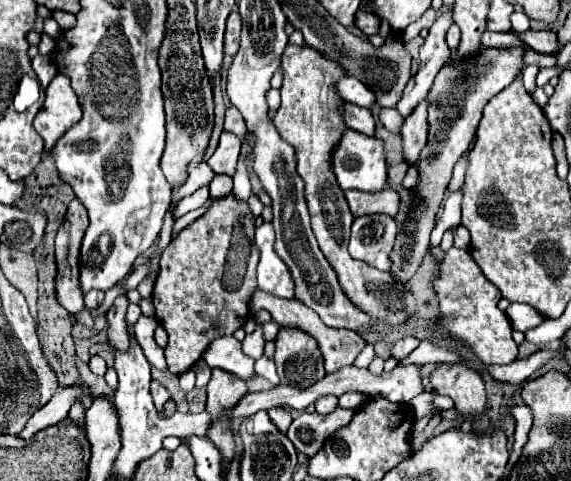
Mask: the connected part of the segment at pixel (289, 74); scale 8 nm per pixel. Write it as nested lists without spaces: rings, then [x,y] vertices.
[[[288,45],[282,57],[282,71],[284,71],[284,83],[282,83],[282,105],[274,115],[274,125],[282,139],[294,145],[296,159],[298,159],[298,173],[306,183],[306,201],[312,217],[312,229],[320,243],[320,249],[324,257],[330,261],[334,271],[338,273],[338,281],[344,289],[344,293],[350,297],[352,303],[356,303],[360,309],[364,309],[372,319],[386,317],[390,325],[398,325],[408,317],[408,305],[406,301],[414,301],[406,289],[406,285],[400,285],[392,279],[390,273],[380,273],[378,269],[366,265],[364,261],[356,261],[348,253],[348,239],[350,239],[350,225],[354,221],[350,207],[344,199],[344,191],[338,187],[336,177],[332,173],[330,157],[334,147],[338,145],[342,133],[346,131],[344,119],[340,117],[340,105],[344,103],[336,91],[334,83],[344,77],[346,73],[332,61],[324,59],[318,51],[312,47],[298,47]]]

